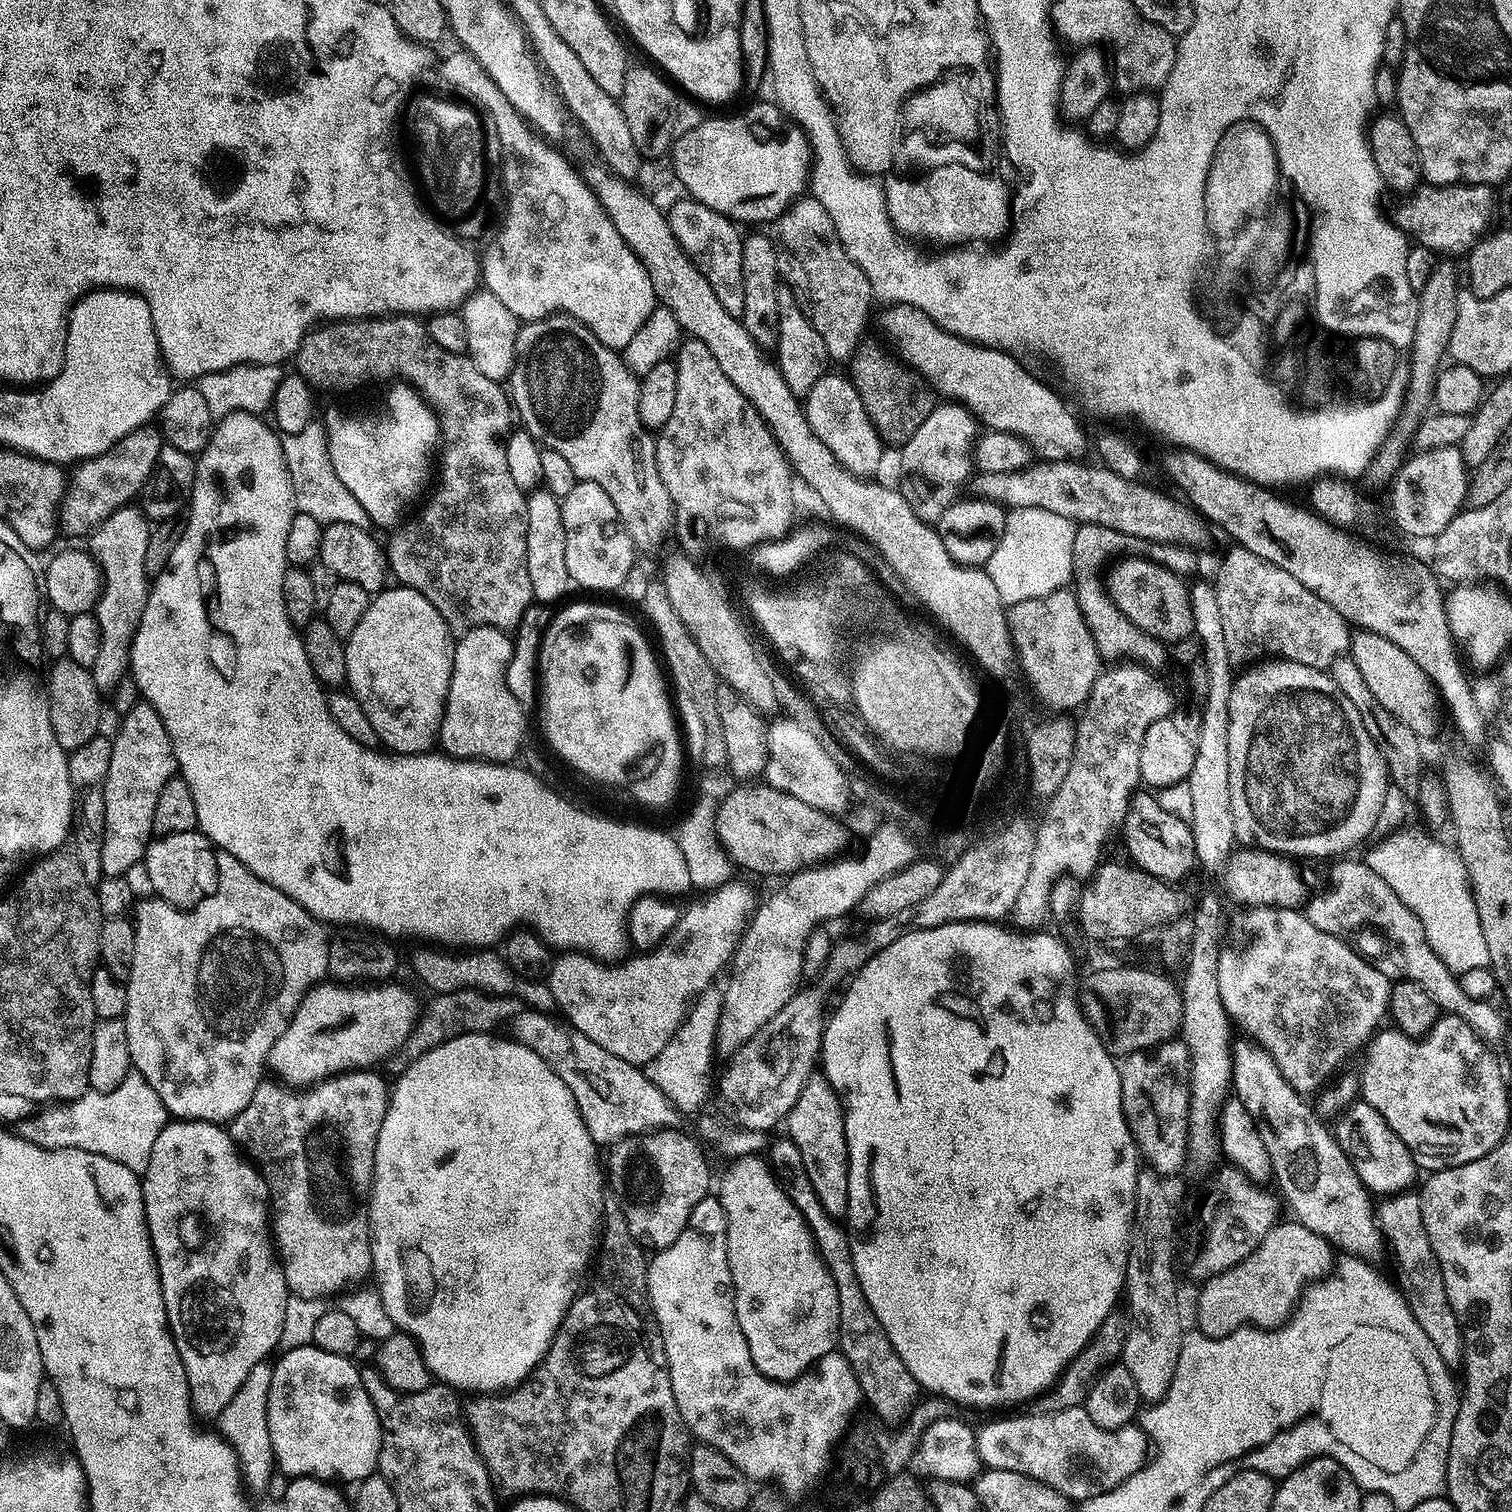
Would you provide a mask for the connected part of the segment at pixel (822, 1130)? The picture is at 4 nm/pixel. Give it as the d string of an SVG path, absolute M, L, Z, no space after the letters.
M822 1074L806 1081L786 1119L787 1135L798 1146L802 1162L819 1201L827 1212L845 1217L849 1204L849 1152L845 1138L843 1101Z

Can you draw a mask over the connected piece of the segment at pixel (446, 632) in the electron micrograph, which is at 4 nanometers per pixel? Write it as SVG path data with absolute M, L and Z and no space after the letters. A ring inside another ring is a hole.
M385 587L369 599L368 609L362 614L358 626L354 626L352 633L344 640L344 657L346 658L346 674L344 678L347 691L351 692L352 697L358 702L362 714L366 714L366 718L370 718L370 726L374 726L379 743L393 753L402 756L413 756L419 752L431 752L437 747L440 735L440 723L444 717L444 704L448 701L448 687L450 686L450 678L452 677L456 646L453 629L448 627L448 623L444 621L442 614L438 614L438 610L434 610L434 606L425 596L418 594L418 590L414 590L413 588L395 587Z

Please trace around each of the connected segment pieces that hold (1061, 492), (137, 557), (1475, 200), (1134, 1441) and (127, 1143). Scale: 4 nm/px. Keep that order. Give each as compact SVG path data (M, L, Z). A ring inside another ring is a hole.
M1069 458L1032 462L1017 472L994 473L980 470L971 477L971 495L981 500L992 500L1008 510L1050 510L1050 514L1062 514L1062 518L1077 525L1110 526L1110 530L1118 530L1118 534L1130 534L1134 538L1159 544L1197 546L1207 538L1209 525L1183 499L1175 500L1156 488L1147 488L1139 479L1127 480L1103 466L1087 468L1080 463L1084 462Z
M125 506L119 508L110 518L106 518L99 526L92 529L86 540L87 551L91 552L92 559L100 568L102 573L102 587L100 598L96 601L94 615L100 624L100 649L98 658L94 658L91 666L92 680L96 687L101 690L115 689L121 683L120 680L130 668L130 653L132 650L132 640L136 637L136 628L140 625L140 619L144 613L144 607L148 601L150 591L150 578L144 573L144 563L146 562L146 542L150 531L150 521L139 507Z
M1486 184L1424 186L1407 199L1409 201L1399 210L1394 220L1405 235L1414 240L1416 238L1415 241L1423 248L1450 256L1467 254L1489 231L1488 223L1496 208L1496 196L1492 192L1495 191Z
M1083 1406L1057 1412L1037 1411L1036 1416L1012 1415L1016 1414L1005 1415L1008 1416L1005 1420L992 1420L978 1428L976 1449L981 1465L985 1469L1012 1470L1028 1475L1060 1491L1073 1502L1083 1502L1116 1488L1126 1482L1126 1478L1138 1474L1138 1470L1142 1470L1150 1460L1150 1439L1143 1428L1130 1423L1118 1430L1102 1430L1102 1426L1090 1422L1090 1414L1086 1414Z
M135 1070L122 1078L122 1086L109 1092L84 1093L77 1100L48 1106L18 1124L18 1135L43 1148L81 1148L113 1158L140 1156L146 1158L154 1150L154 1141L169 1123L170 1114L154 1094L154 1086Z

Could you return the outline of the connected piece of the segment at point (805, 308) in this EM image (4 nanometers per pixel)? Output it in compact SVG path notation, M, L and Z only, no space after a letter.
M804 196L793 201L789 210L782 213L776 221L776 238L783 260L783 277L792 289L793 299L802 310L814 330L825 342L829 359L847 361L861 341L861 334L866 324L866 314L874 302L872 287L861 268L850 259L842 244L838 242L833 220L826 213L825 207L813 196Z

